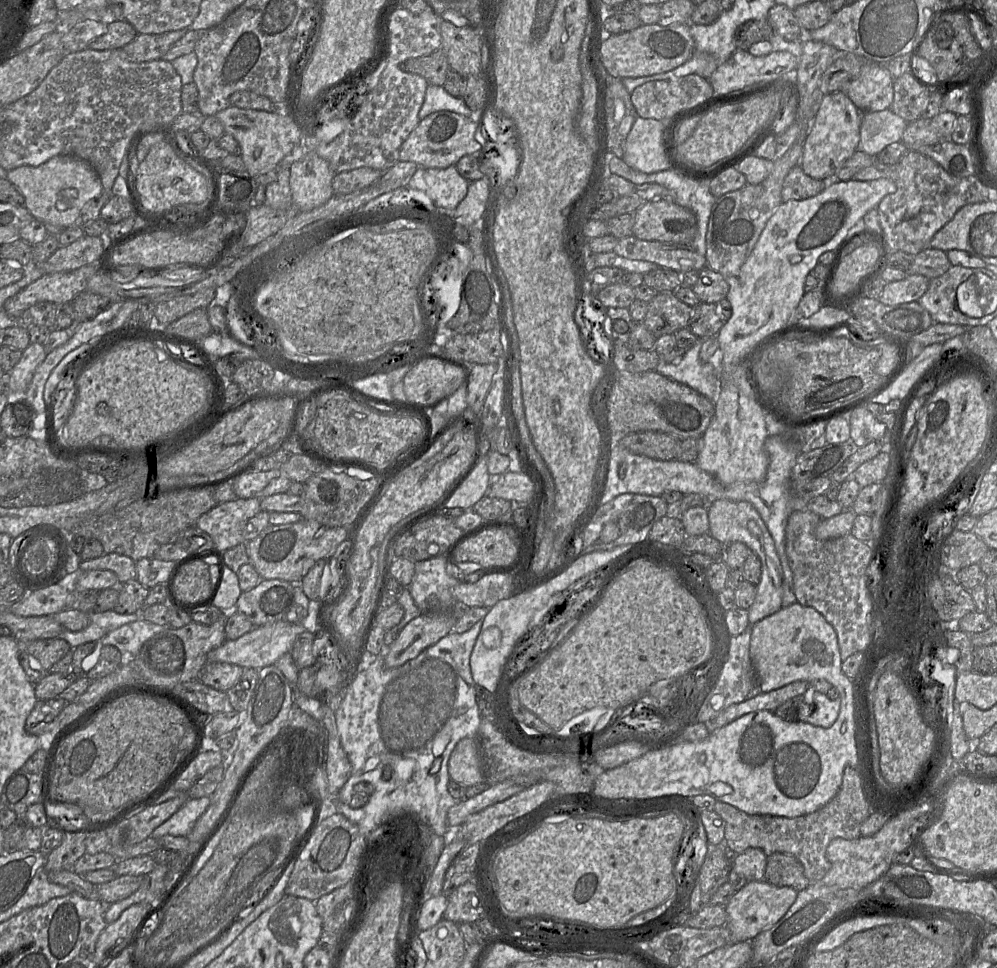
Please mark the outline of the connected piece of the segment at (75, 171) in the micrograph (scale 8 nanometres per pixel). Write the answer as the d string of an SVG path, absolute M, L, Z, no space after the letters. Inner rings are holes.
M58 155L37 166L20 166L7 171L8 179L24 197L24 206L34 219L55 229L66 229L79 223L85 204L103 193L96 170L73 155Z

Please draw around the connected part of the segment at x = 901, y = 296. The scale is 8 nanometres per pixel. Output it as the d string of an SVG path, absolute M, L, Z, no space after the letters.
M910 274L902 280L887 282L878 300L885 305L918 301L927 291L930 280L920 274Z

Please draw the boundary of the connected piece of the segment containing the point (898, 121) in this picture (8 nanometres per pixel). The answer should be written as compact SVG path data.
M890 108L863 113L857 149L876 156L886 146L901 141L908 124Z

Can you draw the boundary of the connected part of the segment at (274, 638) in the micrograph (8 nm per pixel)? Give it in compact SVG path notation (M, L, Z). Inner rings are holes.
M280 620L272 624L254 627L251 631L236 640L226 640L221 646L208 654L208 662L224 662L259 670L273 665L284 654L292 651L298 635L306 631L301 624L293 624L287 620Z

